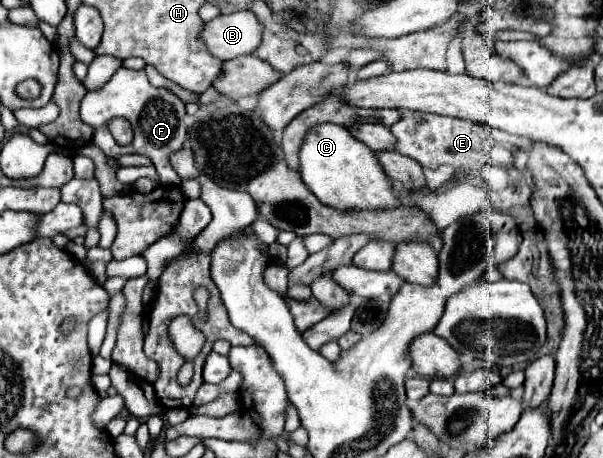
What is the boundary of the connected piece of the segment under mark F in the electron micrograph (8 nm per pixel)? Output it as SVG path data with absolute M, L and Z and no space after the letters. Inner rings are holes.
M119 68L115 76L95 92L87 92L81 102L81 120L95 128L93 144L99 146L109 158L121 154L143 154L149 156L157 168L161 186L173 188L181 184L181 178L169 164L169 154L179 150L185 140L185 104L167 88L155 88L149 84L145 70L127 70ZM113 118L127 118L133 126L135 140L129 146L119 146L107 130L107 122Z

